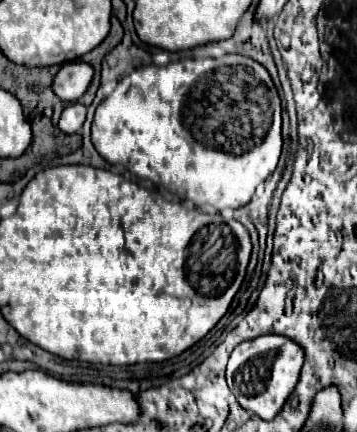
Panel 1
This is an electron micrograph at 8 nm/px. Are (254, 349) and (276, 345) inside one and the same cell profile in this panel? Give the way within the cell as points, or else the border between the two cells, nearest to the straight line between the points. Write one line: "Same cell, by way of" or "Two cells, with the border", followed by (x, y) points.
Same cell, by way of (265, 342)

